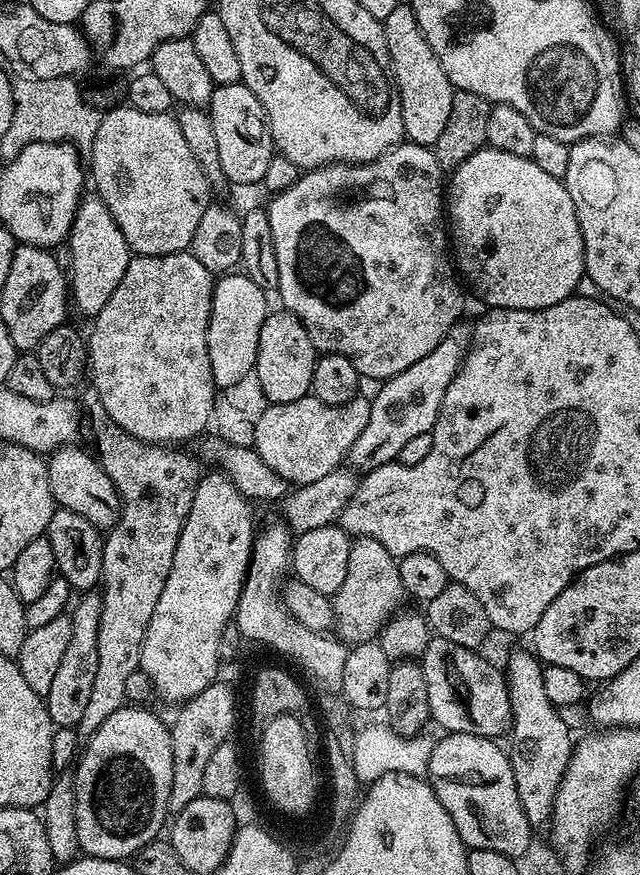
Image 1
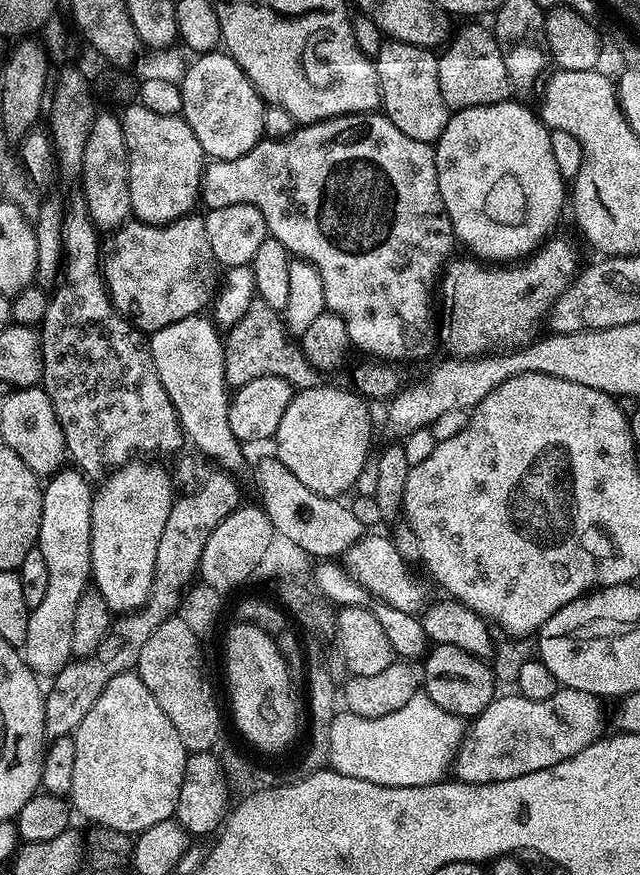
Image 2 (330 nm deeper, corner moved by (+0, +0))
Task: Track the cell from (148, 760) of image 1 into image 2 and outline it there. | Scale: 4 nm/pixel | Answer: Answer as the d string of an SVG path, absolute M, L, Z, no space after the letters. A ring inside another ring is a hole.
M135 671L118 674L106 682L106 690L98 694L98 702L90 706L90 714L82 718L74 733L74 786L70 804L92 820L93 825L119 832L139 834L158 822L176 815L178 790L182 790L182 774L190 753L184 748L179 732L166 716L158 701Z

